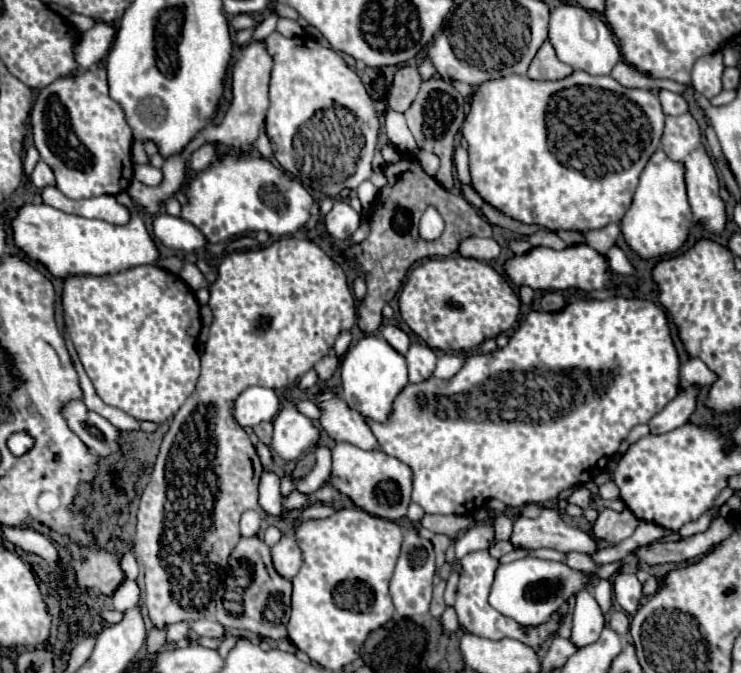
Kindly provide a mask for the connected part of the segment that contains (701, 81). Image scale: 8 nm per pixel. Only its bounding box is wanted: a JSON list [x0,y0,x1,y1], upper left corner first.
[692,52,722,98]

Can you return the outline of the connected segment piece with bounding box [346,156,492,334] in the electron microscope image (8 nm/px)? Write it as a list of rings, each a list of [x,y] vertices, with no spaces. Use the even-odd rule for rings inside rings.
[[[400,156],[400,160],[386,164],[384,176],[388,184],[380,188],[378,192],[378,202],[370,212],[368,226],[370,234],[368,238],[360,244],[362,254],[346,254],[352,262],[356,262],[364,274],[366,280],[366,296],[364,300],[358,302],[358,326],[362,332],[372,334],[380,328],[382,324],[382,308],[396,296],[400,290],[408,268],[422,258],[428,256],[454,256],[458,250],[460,242],[470,238],[470,236],[492,236],[492,226],[478,214],[474,206],[470,206],[462,196],[456,196],[442,188],[436,178],[428,176],[420,162]],[[428,206],[434,206],[440,210],[444,222],[446,222],[446,232],[438,240],[424,240],[420,238],[418,226],[424,210]],[[384,258],[390,258],[390,268],[384,268]]]

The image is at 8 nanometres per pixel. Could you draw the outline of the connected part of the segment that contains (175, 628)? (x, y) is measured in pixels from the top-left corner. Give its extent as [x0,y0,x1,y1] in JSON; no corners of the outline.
[166,622,188,644]

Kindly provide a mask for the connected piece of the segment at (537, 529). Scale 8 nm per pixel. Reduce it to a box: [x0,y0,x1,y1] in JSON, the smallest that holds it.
[510,506,598,556]

